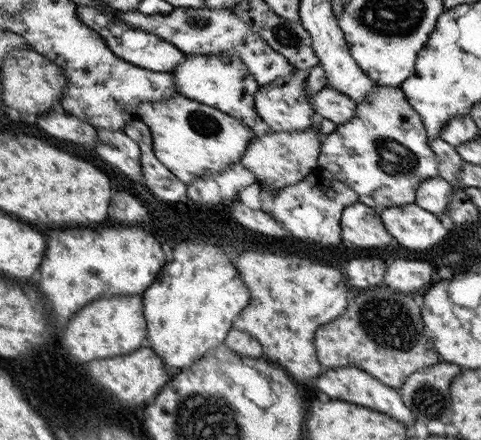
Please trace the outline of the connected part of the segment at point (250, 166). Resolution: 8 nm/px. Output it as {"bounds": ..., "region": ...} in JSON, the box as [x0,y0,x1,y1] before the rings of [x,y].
{"bounds":[240,114,321,193],"region":[[[317,114],[312,124],[303,131],[272,132],[269,130],[262,135],[253,136],[246,145],[244,154],[240,157],[240,164],[245,166],[249,173],[254,175],[253,181],[261,187],[275,193],[289,185],[297,185],[298,181],[307,174],[316,171],[316,159],[320,154],[320,135],[318,124],[321,117]]]}

